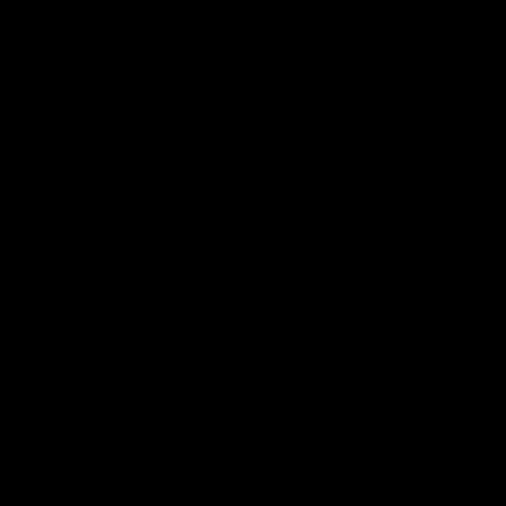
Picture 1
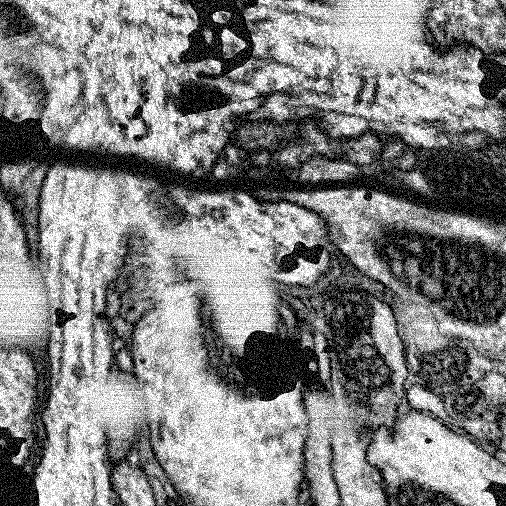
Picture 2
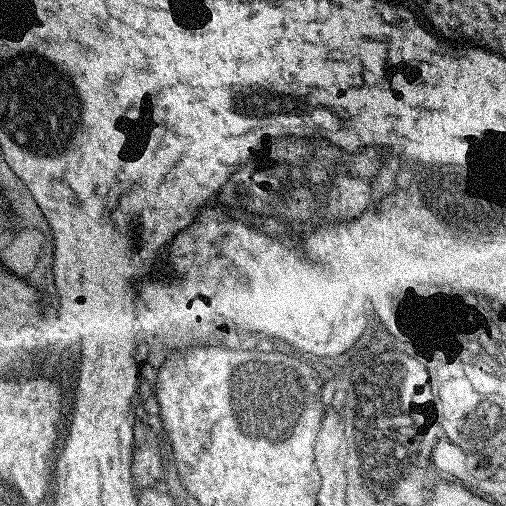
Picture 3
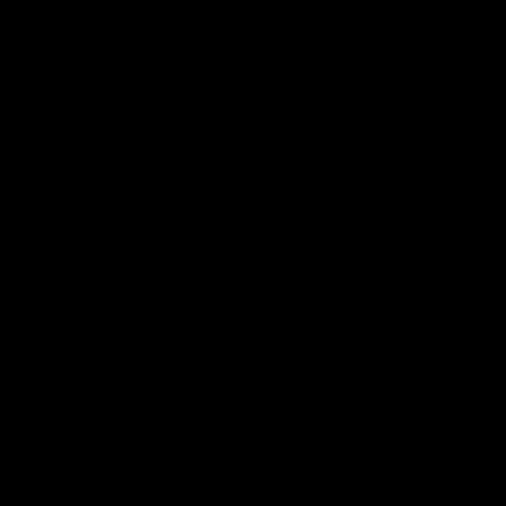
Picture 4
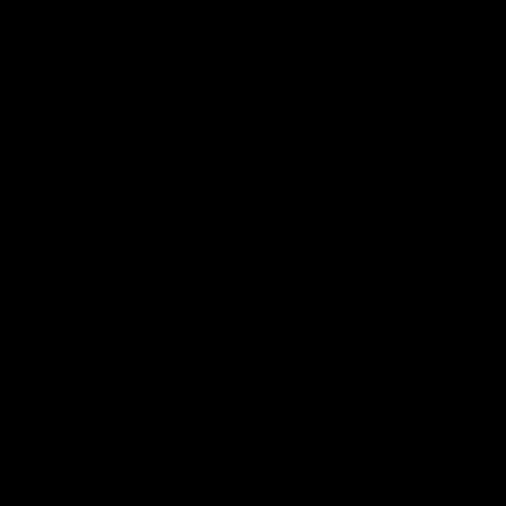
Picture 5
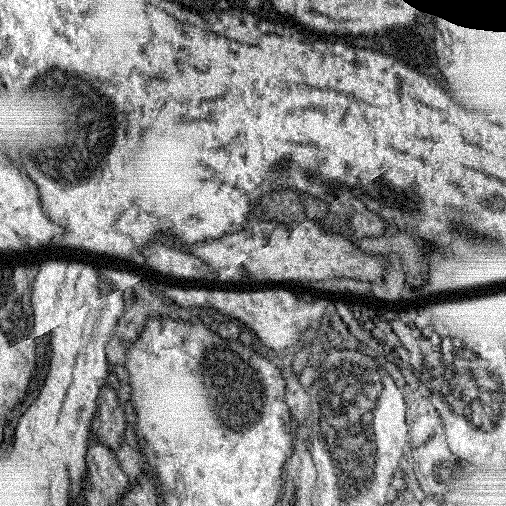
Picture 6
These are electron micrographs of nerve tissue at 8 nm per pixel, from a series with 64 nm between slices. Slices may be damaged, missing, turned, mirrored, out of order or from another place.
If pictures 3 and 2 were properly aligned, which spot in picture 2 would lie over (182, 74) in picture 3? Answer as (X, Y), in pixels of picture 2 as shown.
(137, 55)

